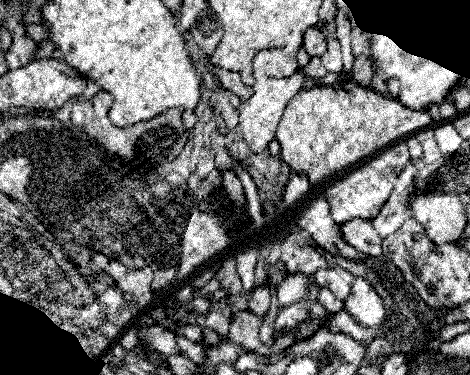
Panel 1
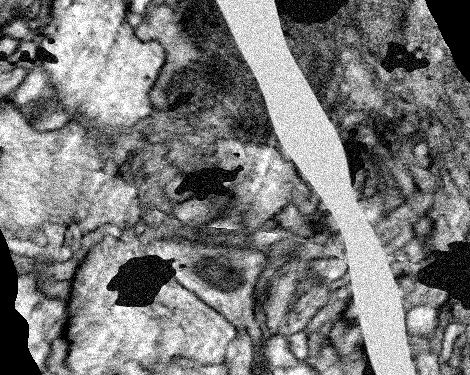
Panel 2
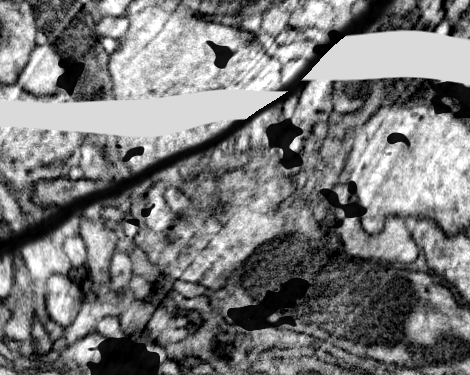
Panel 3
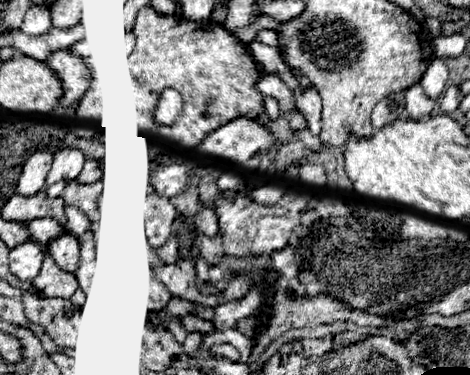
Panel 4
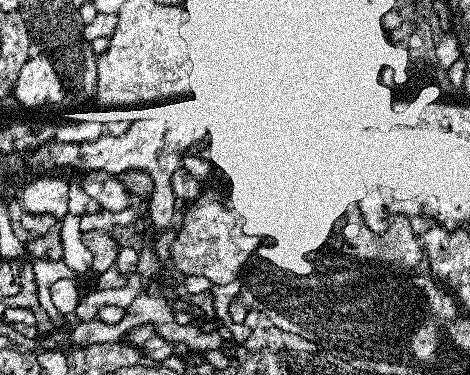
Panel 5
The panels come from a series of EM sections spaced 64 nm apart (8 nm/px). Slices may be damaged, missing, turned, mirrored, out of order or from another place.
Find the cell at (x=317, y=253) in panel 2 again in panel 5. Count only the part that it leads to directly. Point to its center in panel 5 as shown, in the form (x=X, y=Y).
(x=158, y=142)

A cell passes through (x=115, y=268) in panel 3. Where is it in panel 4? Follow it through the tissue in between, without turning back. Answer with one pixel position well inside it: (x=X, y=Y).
(x=158, y=216)

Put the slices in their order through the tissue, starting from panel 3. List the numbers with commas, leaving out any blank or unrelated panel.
3, 5, 1, 2, 4

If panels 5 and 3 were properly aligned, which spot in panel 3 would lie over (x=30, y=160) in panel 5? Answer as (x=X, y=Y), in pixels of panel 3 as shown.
(x=45, y=190)

